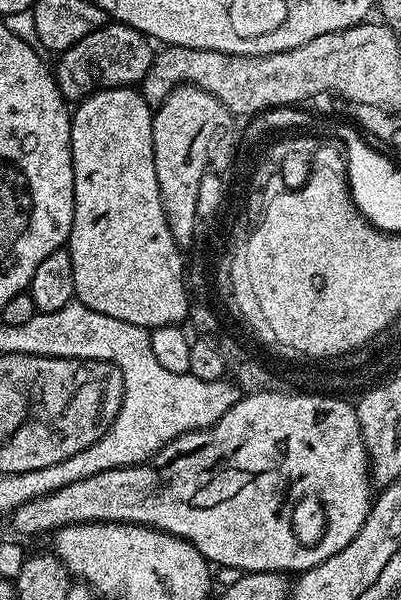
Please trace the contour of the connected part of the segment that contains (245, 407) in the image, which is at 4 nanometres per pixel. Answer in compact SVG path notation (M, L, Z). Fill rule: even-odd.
M280 391L278 393L248 393L240 396L239 401L233 407L229 407L229 411L225 411L225 415L221 415L221 419L217 419L217 423L213 423L208 429L198 429L192 433L186 433L180 437L174 437L173 440L163 445L153 456L147 461L142 461L140 465L127 465L124 469L110 469L109 471L101 471L97 475L89 475L85 479L81 479L77 483L69 483L65 487L61 487L57 491L53 491L49 495L45 495L41 501L43 505L51 505L47 509L47 521L43 521L39 525L39 529L43 533L50 534L56 529L65 527L66 525L80 525L81 523L93 523L94 521L112 521L113 523L129 523L130 525L148 525L150 529L160 529L169 535L177 535L181 539L185 539L189 543L193 543L193 547L197 547L197 551L201 551L201 555L212 566L215 567L237 567L240 574L244 573L286 573L288 575L298 575L304 573L306 569L317 567L321 563L325 563L325 559L329 559L333 555L337 555L339 551L345 547L349 547L349 543L353 543L353 539L361 531L361 527L366 523L367 516L373 504L373 482L371 479L371 464L367 462L367 452L365 451L365 443L361 435L361 427L359 420L355 414L353 405L344 400L340 396L320 396L318 393L307 393L300 391Z

